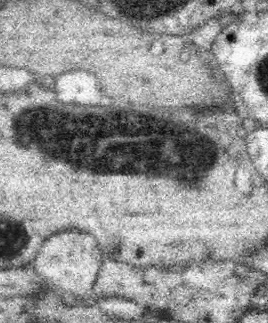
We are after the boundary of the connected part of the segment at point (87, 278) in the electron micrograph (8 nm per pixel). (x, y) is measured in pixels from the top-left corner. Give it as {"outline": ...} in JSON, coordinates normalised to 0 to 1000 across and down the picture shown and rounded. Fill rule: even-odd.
{"outline":[[[246,712],[213,721],[201,734],[179,734],[172,752],[149,765],[149,783],[134,789],[134,802],[123,802],[119,817],[142,836],[142,848],[194,873],[194,882],[257,901],[313,932],[328,907],[343,904],[381,814],[396,799],[358,731],[336,718]]]}

